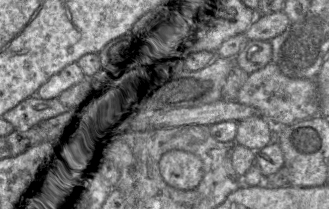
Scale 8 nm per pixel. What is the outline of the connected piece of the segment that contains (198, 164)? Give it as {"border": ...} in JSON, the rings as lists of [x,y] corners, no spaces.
{"border":[[[170,150],[162,155],[159,169],[164,181],[173,188],[195,189],[203,177],[203,163],[195,154]]]}

